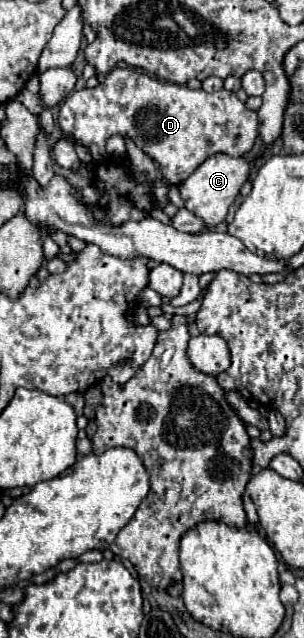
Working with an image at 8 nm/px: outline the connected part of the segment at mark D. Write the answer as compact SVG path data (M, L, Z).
M130 67L115 68L96 88L84 88L72 92L60 106L58 124L64 134L72 134L76 142L84 144L90 150L92 158L98 162L100 158L102 160L106 158L104 146L110 136L120 134L122 138L124 136L132 138L136 146L142 148L144 154L148 154L156 162L162 180L166 180L168 184L182 184L212 154L220 154L220 152L228 156L248 154L258 138L256 112L246 108L246 104L242 104L234 92L224 88L212 94L204 90L190 90L188 86L158 80L144 71Z

